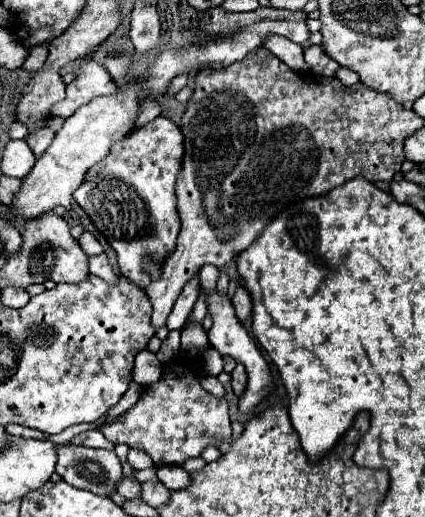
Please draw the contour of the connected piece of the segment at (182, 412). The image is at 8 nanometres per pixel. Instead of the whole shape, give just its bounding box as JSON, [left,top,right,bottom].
[100,356,232,466]

